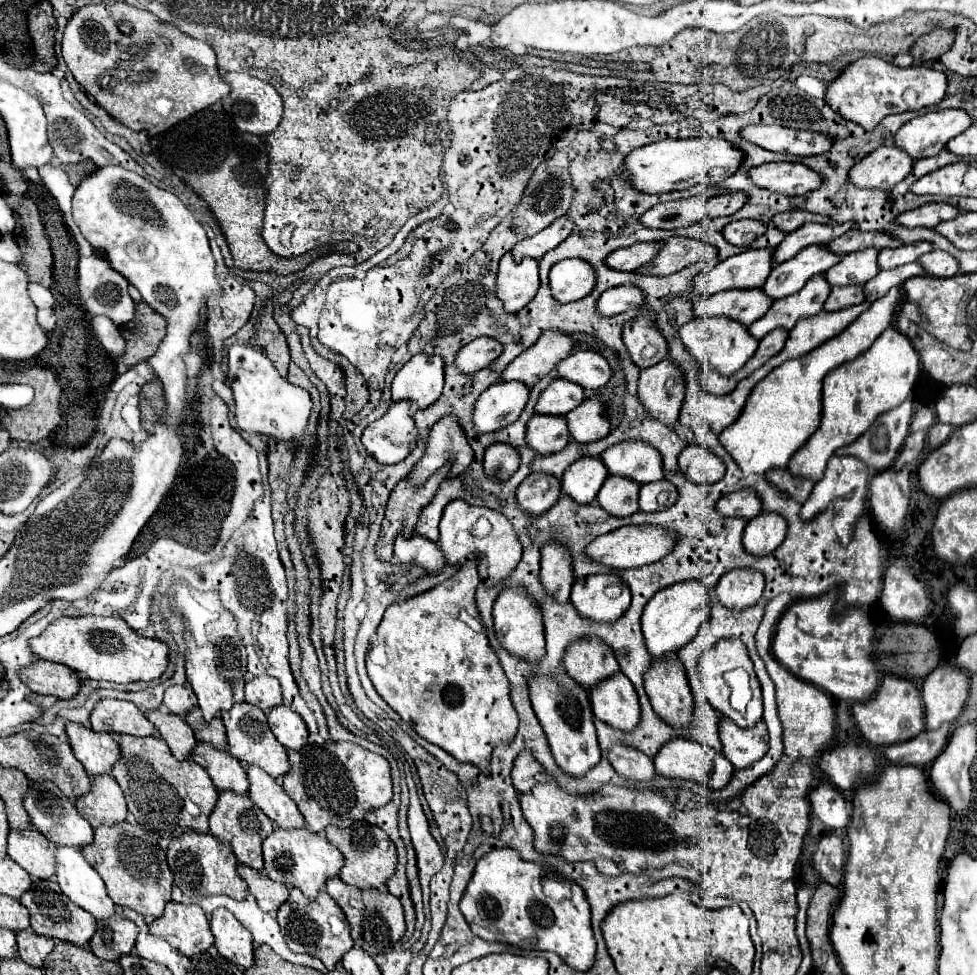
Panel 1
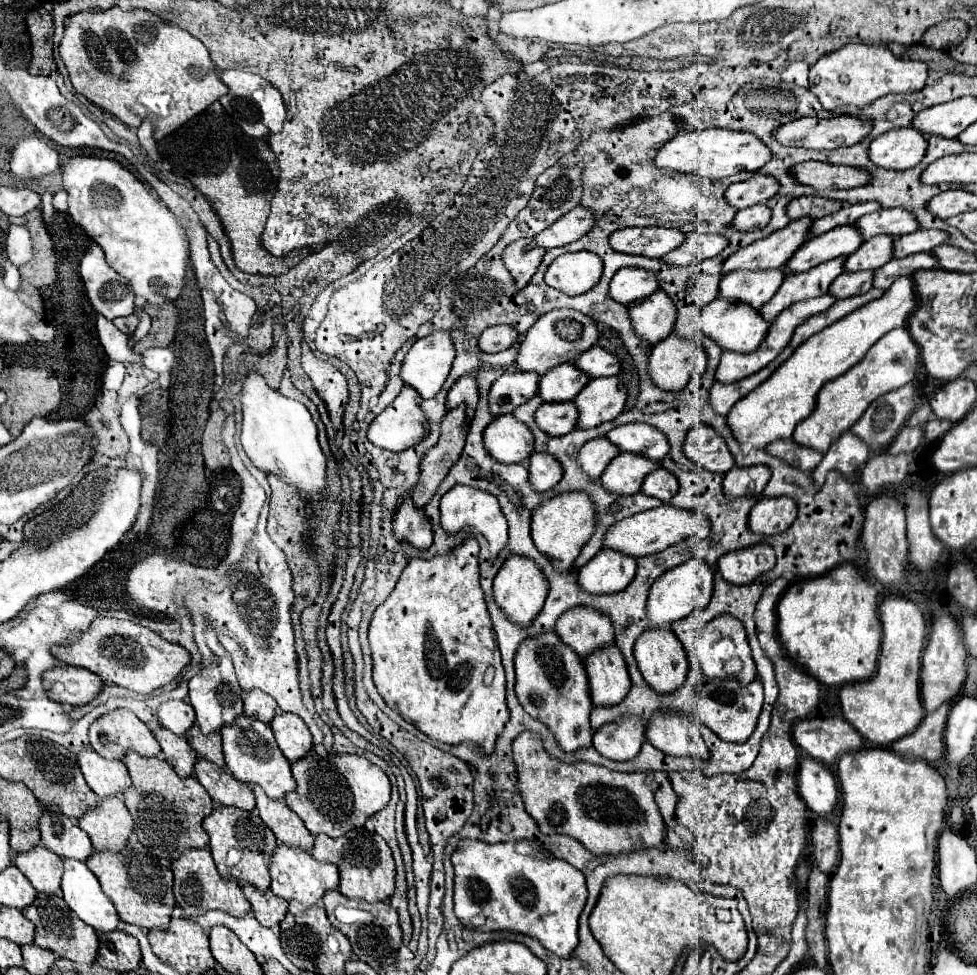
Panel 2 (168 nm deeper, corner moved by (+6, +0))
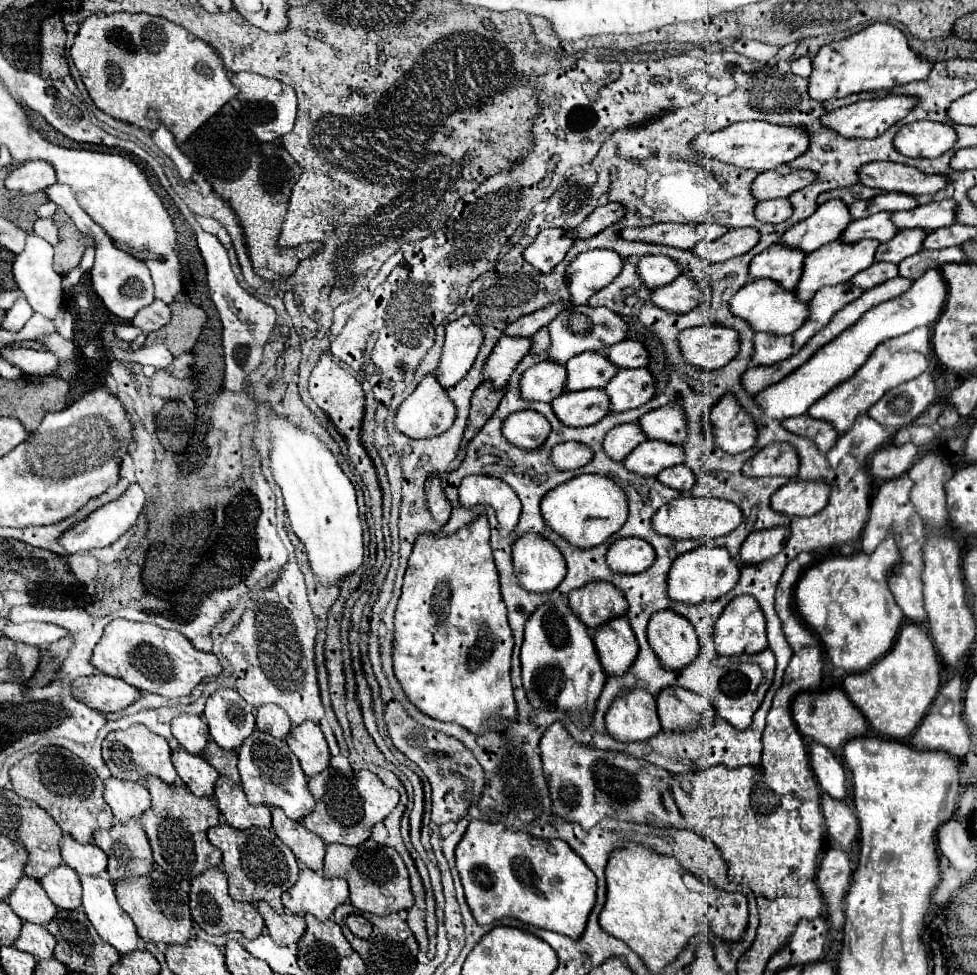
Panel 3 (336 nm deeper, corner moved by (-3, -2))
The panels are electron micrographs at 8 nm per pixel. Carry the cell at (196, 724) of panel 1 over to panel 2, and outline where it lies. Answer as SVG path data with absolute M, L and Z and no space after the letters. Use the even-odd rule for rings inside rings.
M193 724L187 732L185 738L189 740L189 744L193 746L193 750L197 750L199 756L215 762L217 766L225 766L223 760L223 750L221 750L221 734L213 732L213 734L203 734L199 730L197 724Z

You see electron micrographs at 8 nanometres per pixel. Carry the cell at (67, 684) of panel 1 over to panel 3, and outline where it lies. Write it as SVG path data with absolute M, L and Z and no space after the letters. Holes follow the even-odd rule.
M106 674L78 678L72 684L72 694L90 708L104 714L120 712L142 698L142 692L136 686Z

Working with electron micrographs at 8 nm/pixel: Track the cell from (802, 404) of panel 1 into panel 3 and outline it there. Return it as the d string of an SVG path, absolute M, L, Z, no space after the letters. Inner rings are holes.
M934 268L934 270L924 272L924 276L920 276L912 284L912 288L908 292L904 292L902 296L892 298L890 302L878 304L876 308L872 308L872 312L866 312L864 320L860 320L860 324L856 324L856 328L848 328L848 332L844 332L844 336L838 336L832 344L826 344L820 352L816 352L816 356L812 356L812 360L808 360L808 364L800 366L796 372L788 374L784 380L764 388L764 392L758 394L756 400L758 400L760 408L764 410L762 422L766 422L770 418L782 422L784 418L806 414L806 410L818 398L828 394L830 388L848 380L868 360L868 356L880 342L902 336L918 326L932 326L942 314L946 294L948 294L948 290L946 290L942 272Z

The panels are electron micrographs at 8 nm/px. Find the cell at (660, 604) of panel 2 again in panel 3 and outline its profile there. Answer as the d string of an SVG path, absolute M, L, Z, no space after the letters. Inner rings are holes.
M698 546L686 554L680 554L668 574L668 596L676 602L684 604L700 604L706 598L720 598L730 592L740 578L740 564L730 556L726 548L712 548L712 546Z

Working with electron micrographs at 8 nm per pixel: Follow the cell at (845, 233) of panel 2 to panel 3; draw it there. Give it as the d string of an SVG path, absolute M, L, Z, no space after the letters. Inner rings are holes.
M880 212L880 214L872 214L868 218L854 220L844 230L840 240L848 242L848 244L864 240L864 238L876 238L880 242L888 242L896 236L896 232L898 232L898 228L892 222L892 212Z

